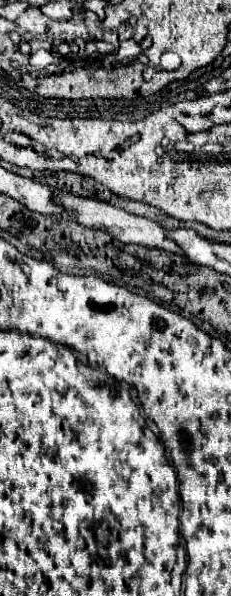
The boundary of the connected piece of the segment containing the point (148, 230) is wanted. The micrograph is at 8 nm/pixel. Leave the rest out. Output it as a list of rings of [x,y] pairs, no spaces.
[[[60,192],[60,202],[64,202],[64,206],[72,206],[72,210],[76,210],[74,218],[78,224],[82,226],[88,226],[88,228],[96,228],[96,230],[104,230],[108,232],[112,238],[124,242],[124,244],[140,244],[140,246],[146,246],[146,248],[158,248],[158,250],[168,250],[172,254],[180,254],[184,256],[184,250],[166,236],[166,230],[148,220],[148,218],[140,218],[140,216],[134,216],[122,208],[116,208],[116,206],[110,206],[102,200],[96,200],[96,198],[82,198],[82,196],[74,196],[70,192]]]

